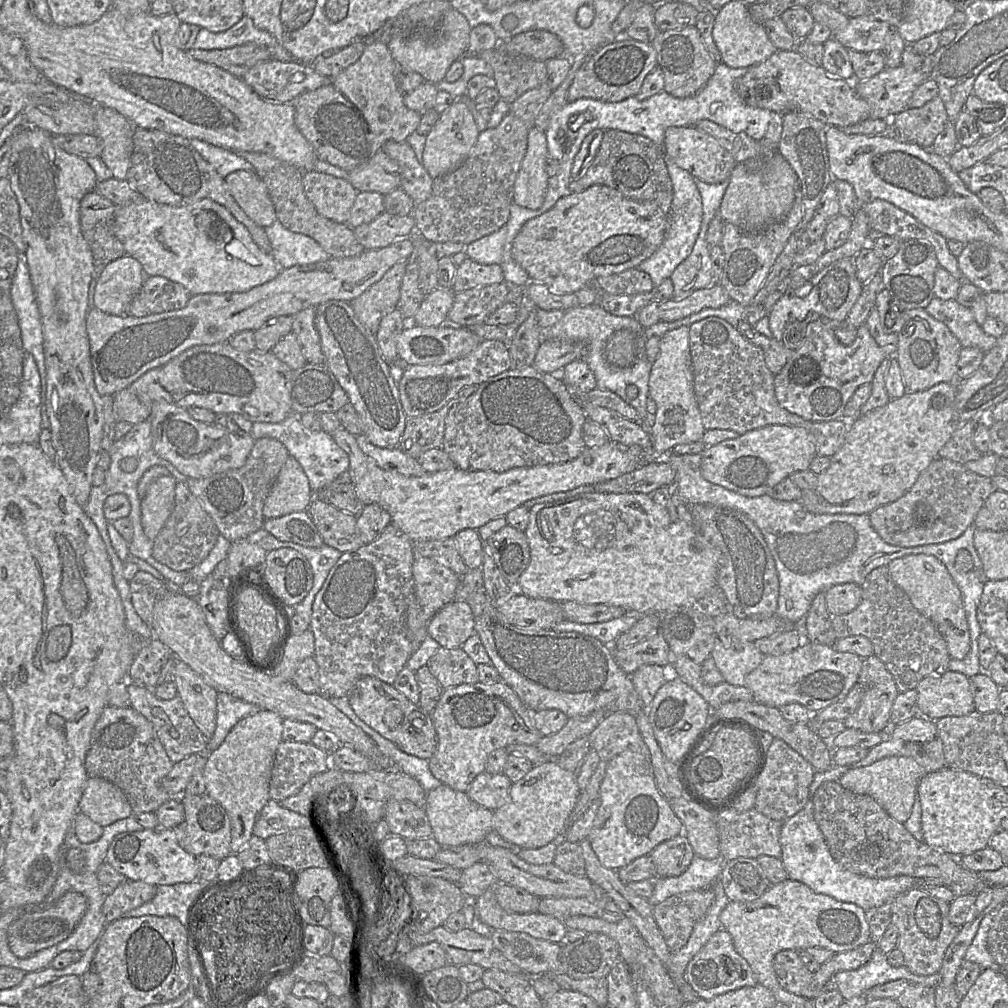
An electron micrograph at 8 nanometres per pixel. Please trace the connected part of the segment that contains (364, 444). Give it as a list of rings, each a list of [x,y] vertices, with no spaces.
[[[364,434],[356,436],[356,442],[365,455],[385,470],[405,476],[421,476],[426,473],[417,459],[402,452],[397,446],[393,448],[378,447],[369,442]]]

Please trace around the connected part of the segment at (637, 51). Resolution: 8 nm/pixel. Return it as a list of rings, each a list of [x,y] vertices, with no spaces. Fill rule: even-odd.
[[[626,36],[594,52],[577,70],[567,92],[567,102],[590,98],[605,102],[620,102],[639,93],[646,76],[657,67],[657,54],[651,43]]]

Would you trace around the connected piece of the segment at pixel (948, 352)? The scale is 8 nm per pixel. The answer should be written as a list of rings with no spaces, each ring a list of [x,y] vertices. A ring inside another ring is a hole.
[[[883,289],[877,295],[875,308],[878,310],[884,332],[899,335],[895,358],[900,366],[906,392],[923,391],[938,383],[957,380],[957,362],[962,345],[943,322],[936,320],[922,308],[901,310],[892,302],[887,289]],[[890,308],[899,310],[904,318],[902,330],[898,332],[890,332],[890,327],[885,325],[885,318]]]

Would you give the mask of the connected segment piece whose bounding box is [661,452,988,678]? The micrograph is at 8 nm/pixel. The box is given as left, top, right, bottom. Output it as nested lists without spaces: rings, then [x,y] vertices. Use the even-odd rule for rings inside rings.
[[[669,452],[661,459],[666,460],[675,470],[673,491],[688,506],[695,504],[713,505],[739,511],[751,519],[760,529],[775,561],[779,578],[779,596],[776,614],[801,625],[815,596],[837,584],[863,584],[874,569],[887,566],[891,561],[912,554],[926,554],[936,557],[948,570],[958,586],[964,605],[970,632],[970,651],[964,659],[950,659],[947,669],[960,672],[968,678],[982,671],[979,662],[978,639],[982,633],[977,608],[988,581],[983,564],[974,546],[976,527],[971,524],[956,539],[911,548],[886,543],[873,528],[867,514],[814,514],[805,509],[799,501],[780,501],[767,494],[747,497],[707,481],[701,474],[702,454],[678,455]],[[961,549],[970,553],[971,561],[958,570],[956,557]]]

